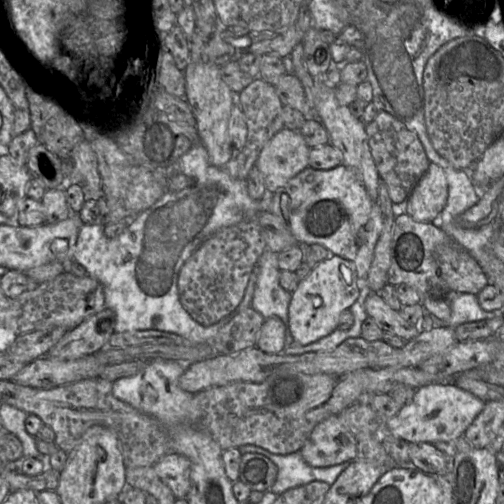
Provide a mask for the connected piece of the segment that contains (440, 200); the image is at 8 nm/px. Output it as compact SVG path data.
M429 164L427 171L414 186L402 210L413 220L432 223L446 205L448 183L443 169Z

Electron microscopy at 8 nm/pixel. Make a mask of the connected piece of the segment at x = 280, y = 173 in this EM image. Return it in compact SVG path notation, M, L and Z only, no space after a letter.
M284 127L276 133L255 162L263 176L266 189L276 192L309 167L310 149L298 131Z

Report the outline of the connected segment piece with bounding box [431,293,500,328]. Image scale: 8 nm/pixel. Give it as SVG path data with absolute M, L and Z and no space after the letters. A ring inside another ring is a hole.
M450 294L447 298L451 307L450 318L444 321L431 314L433 324L437 327L449 326L454 328L460 324L493 318L500 312L483 310L479 305L477 295L474 294Z

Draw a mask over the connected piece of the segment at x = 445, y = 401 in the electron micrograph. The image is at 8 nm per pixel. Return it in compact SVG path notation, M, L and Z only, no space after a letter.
M428 384L417 388L413 400L409 404L403 405L396 415L386 419L386 429L395 437L409 443L453 442L464 434L484 406L484 401L474 394L457 387L455 384Z

